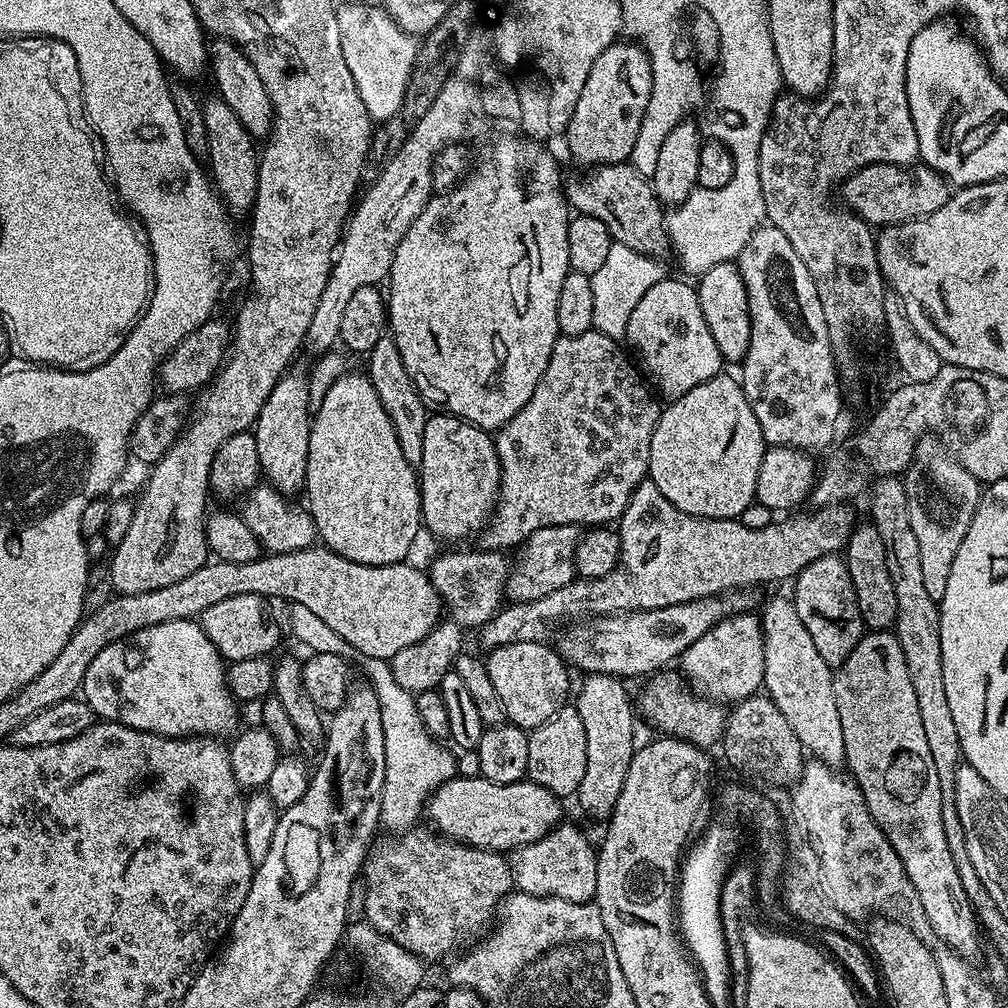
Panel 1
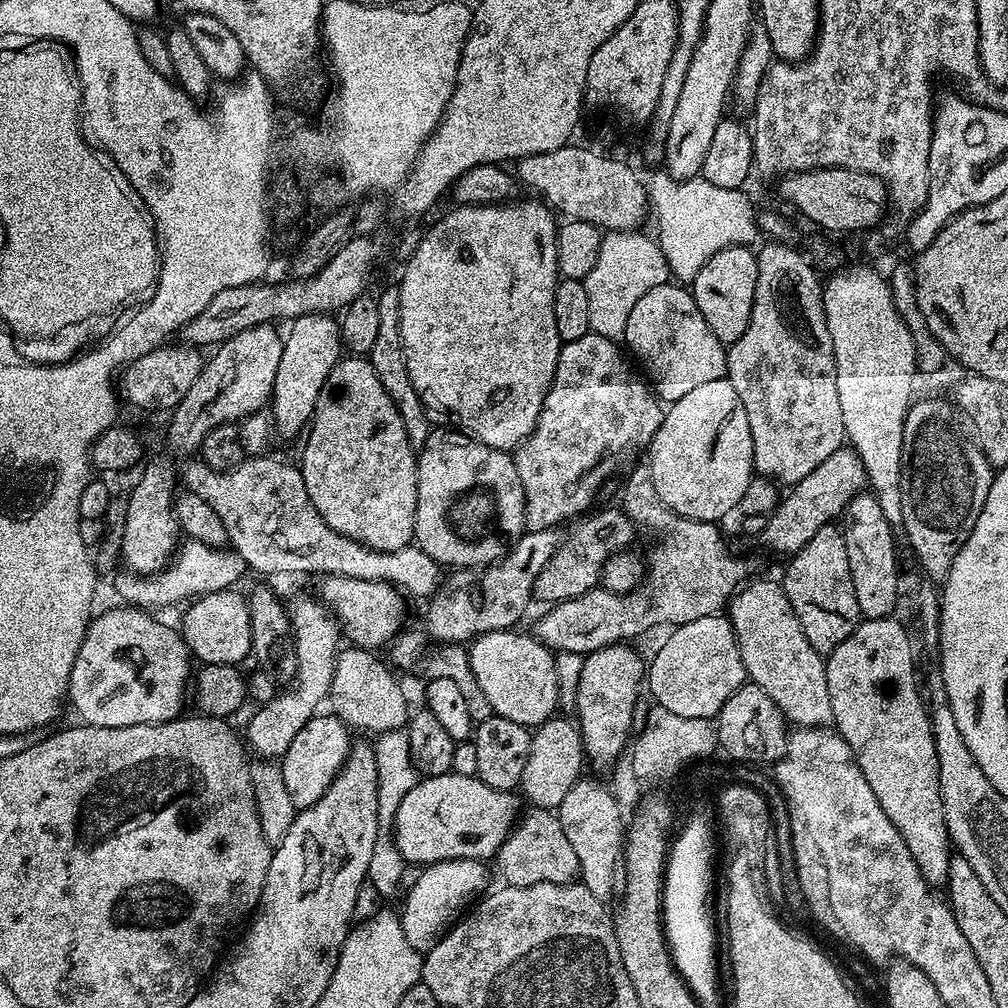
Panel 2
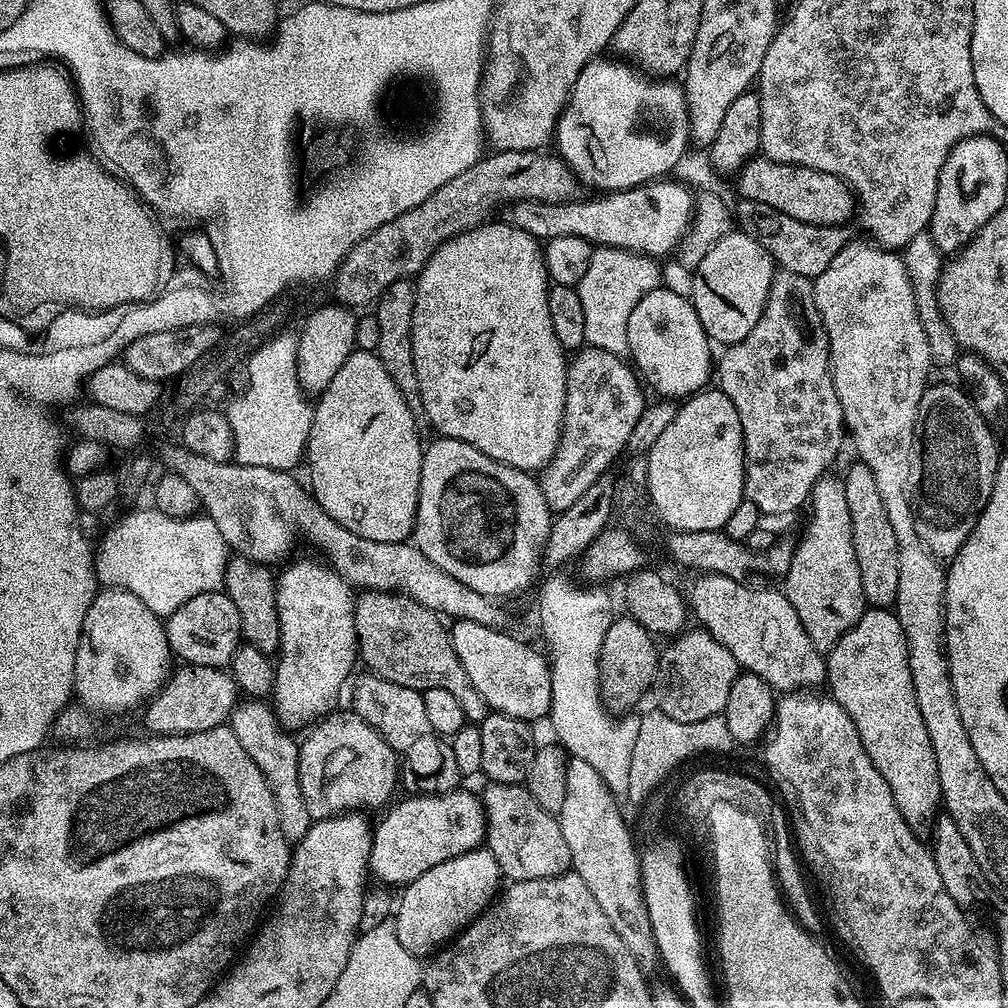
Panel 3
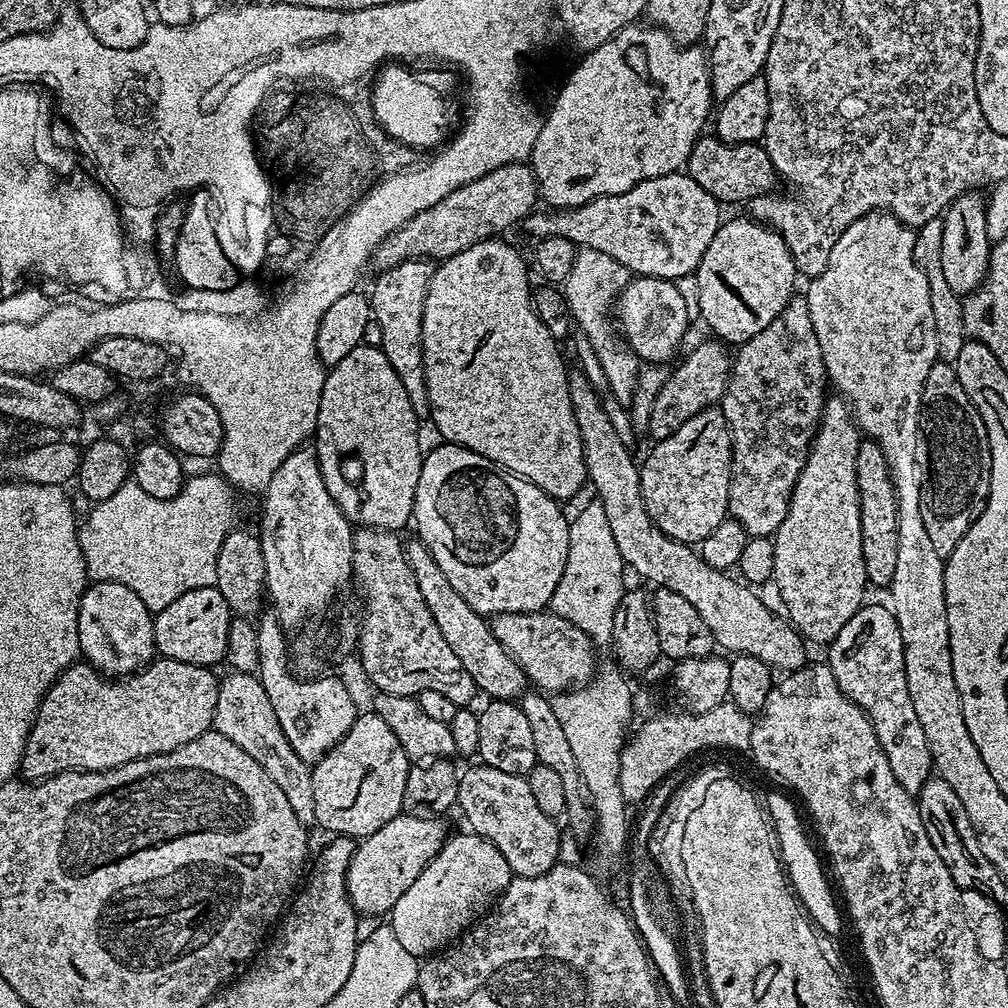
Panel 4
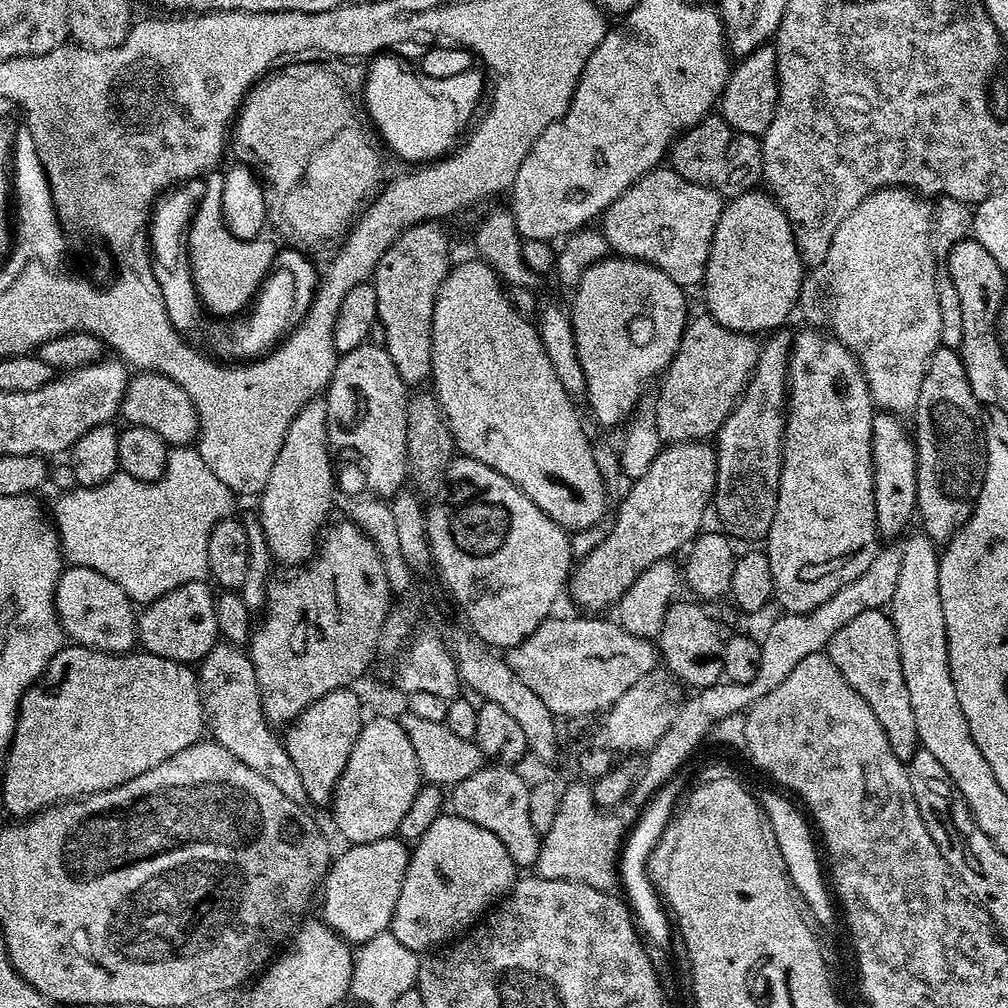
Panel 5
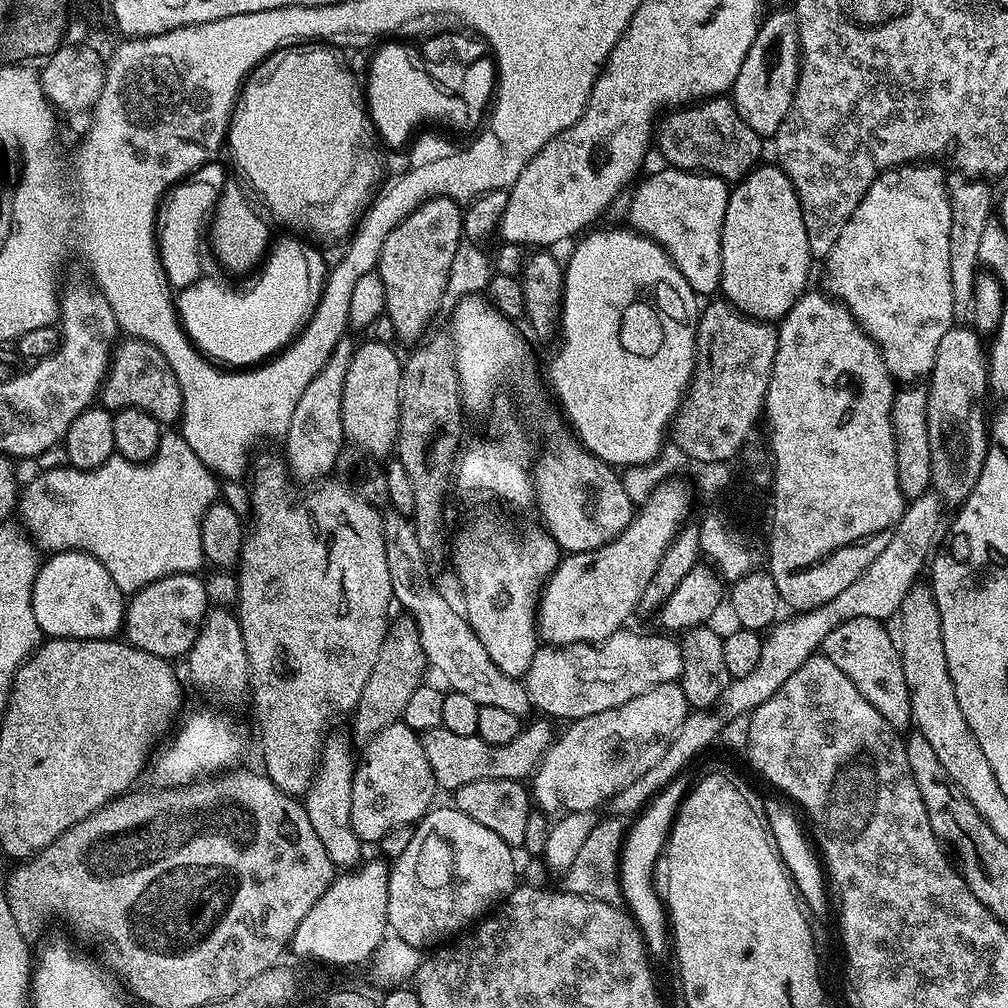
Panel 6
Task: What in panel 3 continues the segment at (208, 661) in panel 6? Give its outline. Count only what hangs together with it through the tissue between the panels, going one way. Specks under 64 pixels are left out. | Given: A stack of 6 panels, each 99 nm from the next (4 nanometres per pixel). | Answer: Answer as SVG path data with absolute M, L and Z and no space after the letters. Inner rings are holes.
M244 698L237 703L230 717L230 726L234 730L234 738L242 742L242 750L250 754L250 758L262 770L270 790L274 794L274 802L278 806L278 822L282 826L282 834L288 841L302 839L306 830L314 823L306 810L306 802L302 798L302 786L298 782L299 743L291 740L289 733L276 718L271 707L264 705L260 698Z

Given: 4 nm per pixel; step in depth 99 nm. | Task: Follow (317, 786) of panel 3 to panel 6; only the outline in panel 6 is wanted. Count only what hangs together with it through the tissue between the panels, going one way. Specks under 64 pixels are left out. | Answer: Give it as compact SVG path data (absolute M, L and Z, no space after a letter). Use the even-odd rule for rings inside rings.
M403 722L392 723L388 725L385 729L373 737L371 741L363 745L362 752L364 752L364 757L359 758L358 763L355 765L353 774L352 774L352 799L350 805L350 822L353 824L354 834L357 835L357 838L363 842L365 845L372 844L375 845L382 838L386 838L386 834L390 834L390 830L398 830L399 828L406 828L412 825L415 825L415 820L420 820L428 812L428 807L432 804L432 799L435 798L436 792L438 793L438 785L434 774L430 770L430 762L426 762L426 750L424 749L424 741L421 737L415 732L413 728L407 728Z

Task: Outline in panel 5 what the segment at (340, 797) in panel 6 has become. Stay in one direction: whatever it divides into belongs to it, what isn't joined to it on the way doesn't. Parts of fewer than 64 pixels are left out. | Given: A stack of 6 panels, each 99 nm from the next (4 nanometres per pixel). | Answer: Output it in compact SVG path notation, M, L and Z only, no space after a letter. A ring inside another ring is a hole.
M346 687L316 700L287 727L287 734L283 737L284 748L301 775L311 803L327 805L331 801L337 780L349 761L365 720L358 696L351 687Z

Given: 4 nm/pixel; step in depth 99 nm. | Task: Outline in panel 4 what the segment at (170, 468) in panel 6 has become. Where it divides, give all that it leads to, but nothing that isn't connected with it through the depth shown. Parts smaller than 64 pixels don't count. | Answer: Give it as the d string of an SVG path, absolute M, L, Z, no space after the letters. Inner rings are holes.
M215 471L204 472L201 476L189 475L182 490L174 498L150 498L135 482L123 484L110 498L93 503L92 513L83 517L78 528L80 549L86 562L89 581L105 580L122 582L130 586L142 602L146 602L149 612L161 612L174 598L182 598L190 590L215 588L218 578L218 550L226 534L232 531L236 512L232 509L233 489L227 480Z

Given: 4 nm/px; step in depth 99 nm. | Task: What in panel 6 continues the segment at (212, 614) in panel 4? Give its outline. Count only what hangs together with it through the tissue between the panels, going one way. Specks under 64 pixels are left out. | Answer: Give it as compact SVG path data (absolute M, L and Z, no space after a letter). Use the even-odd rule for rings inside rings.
M191 572L174 574L146 586L140 592L131 593L124 610L122 632L133 648L165 658L184 658L194 646L194 640L198 638L202 622L209 611L204 580Z

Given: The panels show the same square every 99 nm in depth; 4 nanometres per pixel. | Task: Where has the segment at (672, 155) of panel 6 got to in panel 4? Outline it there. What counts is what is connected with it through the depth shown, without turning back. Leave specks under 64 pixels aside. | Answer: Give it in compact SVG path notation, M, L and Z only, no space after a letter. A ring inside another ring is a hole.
M704 134L697 140L694 150L690 150L686 175L694 178L706 194L725 205L743 205L759 196L769 195L778 181L776 167L770 162L770 154L766 154L763 143L728 144L715 134Z

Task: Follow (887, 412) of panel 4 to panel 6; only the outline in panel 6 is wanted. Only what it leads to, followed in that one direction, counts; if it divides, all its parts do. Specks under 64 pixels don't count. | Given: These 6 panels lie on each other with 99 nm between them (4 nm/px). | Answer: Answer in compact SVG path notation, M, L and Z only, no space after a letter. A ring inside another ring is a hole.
M917 162L883 172L869 186L852 217L842 226L842 234L838 234L838 242L834 242L826 258L827 295L848 309L860 329L880 349L880 357L896 382L923 381L934 366L934 354L938 350L938 342L942 342L942 334L946 334L954 324L951 204L946 175L940 166L936 162ZM922 585L912 586L903 598L898 613L901 619L898 647L908 692L911 694L913 723L962 791L976 790L976 786L990 788L996 779L990 770L990 762L986 762L986 754L982 754L982 746L978 746L970 726L966 726L966 718L962 718L962 706L958 706L958 698L954 698L954 686L950 682L945 647L942 646L940 615L931 589Z

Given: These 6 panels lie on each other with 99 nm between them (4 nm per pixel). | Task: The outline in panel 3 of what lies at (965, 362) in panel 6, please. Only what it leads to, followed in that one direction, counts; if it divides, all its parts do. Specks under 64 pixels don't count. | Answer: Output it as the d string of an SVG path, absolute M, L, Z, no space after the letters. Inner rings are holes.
M936 384L924 389L922 398L918 402L918 414L916 415L916 434L918 437L918 479L915 481L914 487L910 493L912 498L912 513L914 514L914 530L918 530L918 538L922 538L922 542L928 547L931 556L936 557L941 562L951 561L953 556L958 554L958 550L962 550L962 546L966 542L966 538L970 538L970 530L974 530L974 526L978 522L978 518L982 514L982 510L986 506L986 502L990 498L990 494L994 490L994 478L996 477L996 467L1000 464L1002 455L1001 449L996 449L996 440L992 437L989 421L984 419L982 413L976 409L976 405L971 396L963 387L955 388L952 384Z

